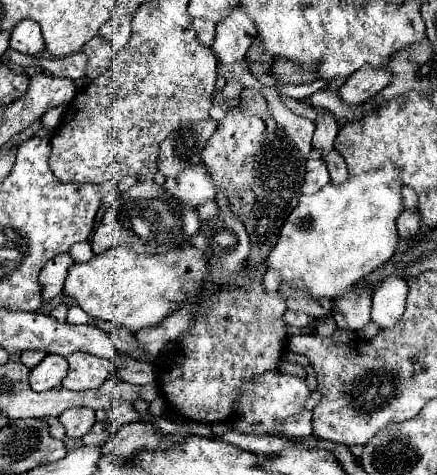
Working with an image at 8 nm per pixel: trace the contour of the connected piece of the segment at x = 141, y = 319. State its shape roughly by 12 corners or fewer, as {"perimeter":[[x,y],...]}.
{"perimeter":[[113,247],[87,263],[59,253],[39,273],[131,333],[199,305],[207,259]]}

